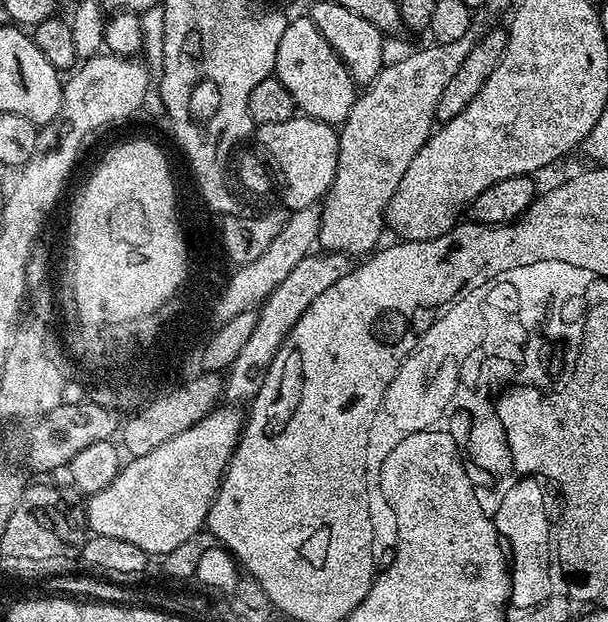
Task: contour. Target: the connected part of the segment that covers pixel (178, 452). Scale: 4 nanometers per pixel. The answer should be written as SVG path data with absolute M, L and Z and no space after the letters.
M216 407L208 417L189 427L189 431L173 435L173 439L169 439L169 443L161 443L161 447L153 447L149 455L131 457L128 465L126 462L120 468L109 487L86 498L88 530L96 537L109 535L111 539L125 539L125 543L133 543L133 547L141 547L141 551L149 555L166 555L181 547L185 539L196 536L200 532L198 529L202 530L206 526L219 484L223 482L223 473L239 446L244 424L245 413L242 408Z

